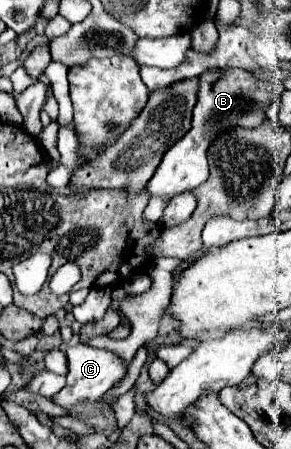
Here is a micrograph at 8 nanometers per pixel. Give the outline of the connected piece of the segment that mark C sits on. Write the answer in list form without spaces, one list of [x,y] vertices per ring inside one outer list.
[[[78,344],[74,348],[66,350],[66,358],[68,358],[68,374],[66,374],[66,386],[52,398],[52,402],[56,402],[62,408],[72,408],[78,406],[82,402],[96,402],[100,400],[112,386],[116,380],[120,380],[126,372],[124,362],[120,360],[120,356],[116,356],[110,350],[104,348],[94,348],[94,346],[86,346],[86,344]]]

